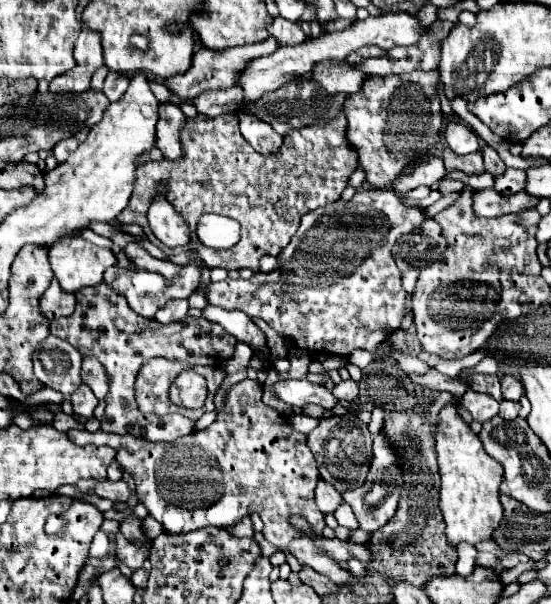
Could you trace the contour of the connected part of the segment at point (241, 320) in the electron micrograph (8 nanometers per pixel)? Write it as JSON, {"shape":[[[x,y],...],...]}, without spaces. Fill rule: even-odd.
{"shape":[[[209,305],[207,309],[203,309],[203,317],[207,317],[209,321],[215,321],[219,325],[223,325],[223,329],[227,333],[231,333],[239,341],[247,343],[253,349],[255,355],[263,355],[265,369],[271,367],[271,351],[267,347],[265,333],[243,311],[227,311],[227,309]]]}

